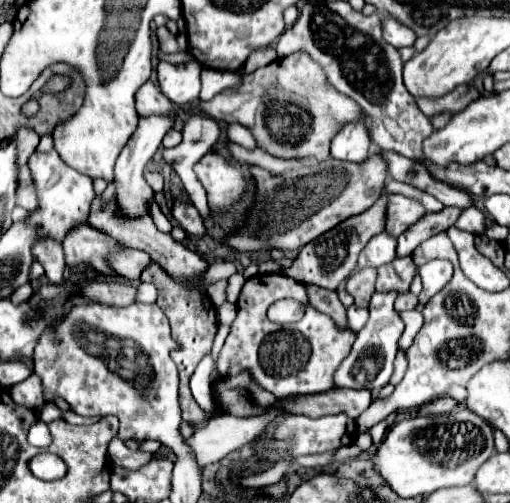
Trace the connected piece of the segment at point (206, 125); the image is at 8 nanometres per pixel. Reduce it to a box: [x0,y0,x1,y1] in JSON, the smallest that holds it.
[163,113,221,221]

